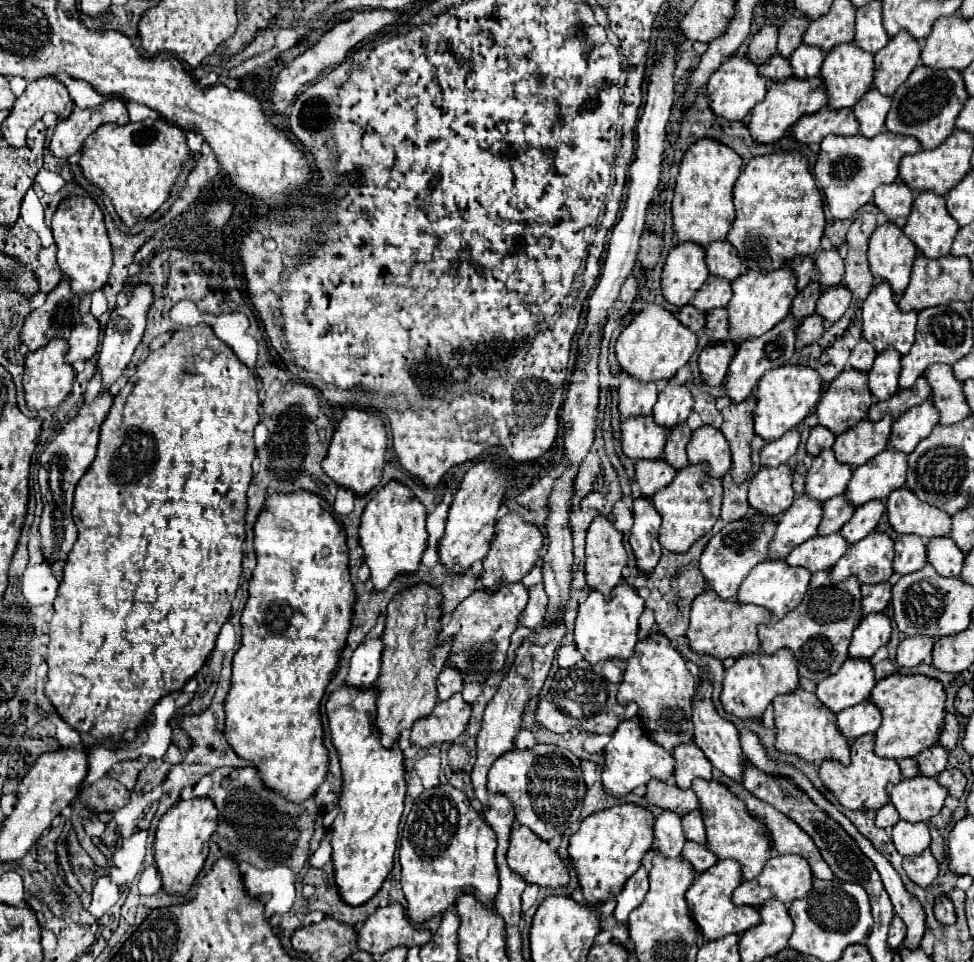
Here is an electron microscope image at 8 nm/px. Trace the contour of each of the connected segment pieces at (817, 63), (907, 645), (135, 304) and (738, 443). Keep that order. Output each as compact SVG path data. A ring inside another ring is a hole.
M804 43L790 57L796 77L816 77L820 73L822 61L824 53L820 53L820 49L816 49L814 45L804 45Z
M906 637L898 645L898 665L900 667L914 667L922 663L932 653L934 641L928 637Z
M138 285L132 293L132 297L128 299L128 305L124 307L116 307L112 313L110 313L110 319L108 319L108 325L106 325L106 331L104 331L104 341L102 341L102 351L98 355L98 363L96 363L96 371L100 373L100 383L102 383L102 389L108 389L114 385L114 381L124 373L126 365L130 363L138 343L142 341L142 335L144 335L144 329L146 329L146 313L148 313L148 307L152 303L152 291L148 285Z
M754 395L748 397L748 401L740 401L740 405L728 405L722 409L722 433L730 443L732 451L732 477L736 483L744 481L750 473L750 451L752 451L752 439L754 439L754 429L752 429L752 413L756 409L756 399Z

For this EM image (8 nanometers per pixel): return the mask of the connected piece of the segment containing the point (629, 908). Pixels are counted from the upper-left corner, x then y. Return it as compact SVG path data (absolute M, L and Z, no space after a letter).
M640 867L624 885L624 889L620 891L620 895L616 897L616 911L614 917L620 923L628 923L630 913L642 905L644 897L648 893L648 871L644 867Z

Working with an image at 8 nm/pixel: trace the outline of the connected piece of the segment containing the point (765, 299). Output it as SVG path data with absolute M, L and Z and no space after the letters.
M784 265L784 269L776 269L776 273L742 273L736 281L732 281L732 299L728 303L730 317L730 339L736 343L746 341L748 337L758 337L780 323L788 313L792 299L796 297L796 279L792 277L792 267Z

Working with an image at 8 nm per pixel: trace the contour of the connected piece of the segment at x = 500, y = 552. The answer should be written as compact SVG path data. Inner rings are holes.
M506 513L498 523L496 523L496 539L490 545L488 555L484 557L484 569L482 569L482 583L486 591L494 591L500 585L520 581L538 561L538 551L542 549L544 537L540 529L534 523L528 523L522 519L518 513Z

